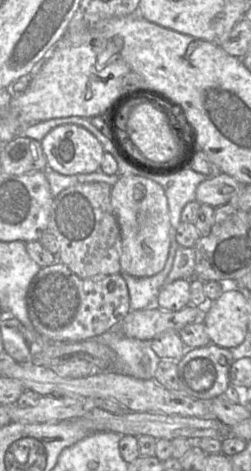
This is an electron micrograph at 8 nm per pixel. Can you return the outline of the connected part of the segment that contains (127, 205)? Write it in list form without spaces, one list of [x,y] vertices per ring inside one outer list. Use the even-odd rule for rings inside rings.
[[[120,176],[111,189],[111,205],[121,231],[120,274],[151,277],[163,270],[170,250],[170,214],[164,188],[150,178]]]

